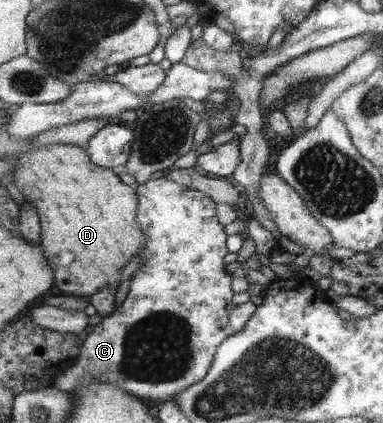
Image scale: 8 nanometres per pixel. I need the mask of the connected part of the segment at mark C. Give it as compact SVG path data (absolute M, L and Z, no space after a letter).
M165 177L138 185L136 190L139 195L138 220L147 236L147 245L136 257L148 260L140 262L144 266L128 279L122 304L110 317L95 320L74 368L58 376L58 380L53 380L53 386L63 391L88 387L98 378L117 384L143 400L170 401L173 396L202 382L209 375L221 344L235 333L230 326L230 311L226 308L234 298L234 278L226 273L224 260L229 252L229 235L224 230L225 224L218 220L218 203L200 190Z

